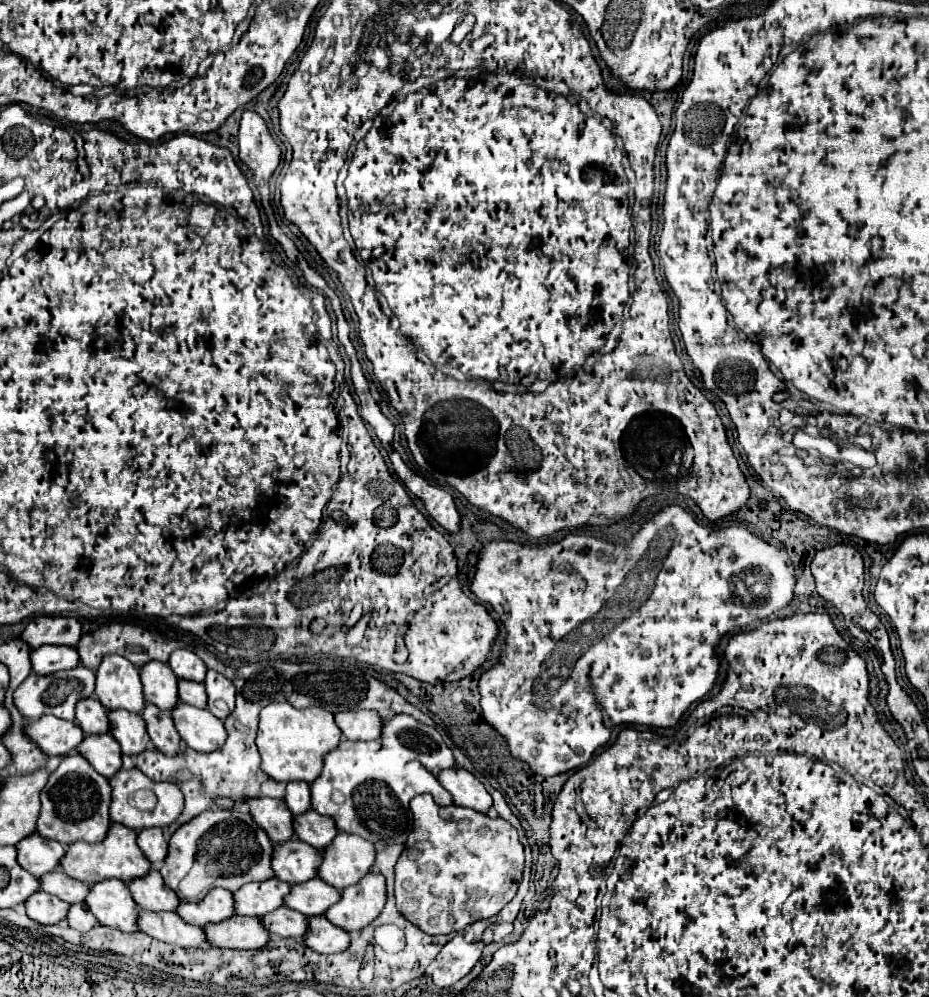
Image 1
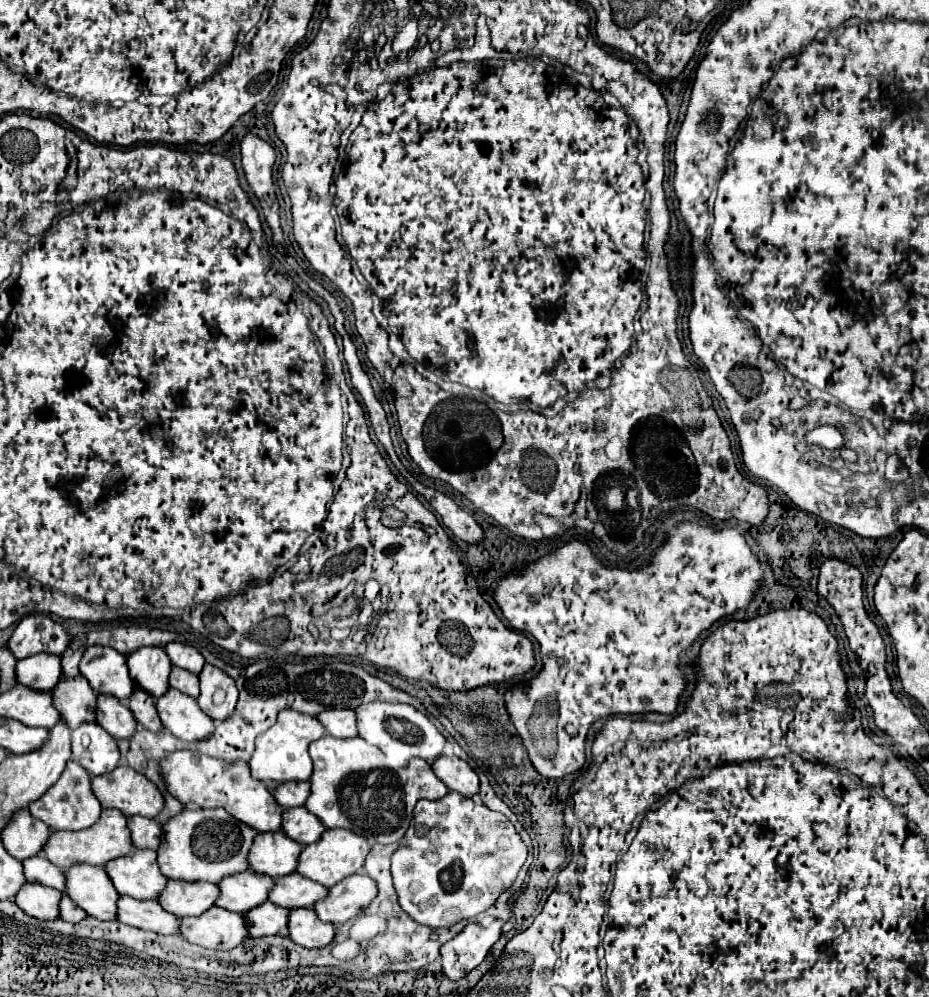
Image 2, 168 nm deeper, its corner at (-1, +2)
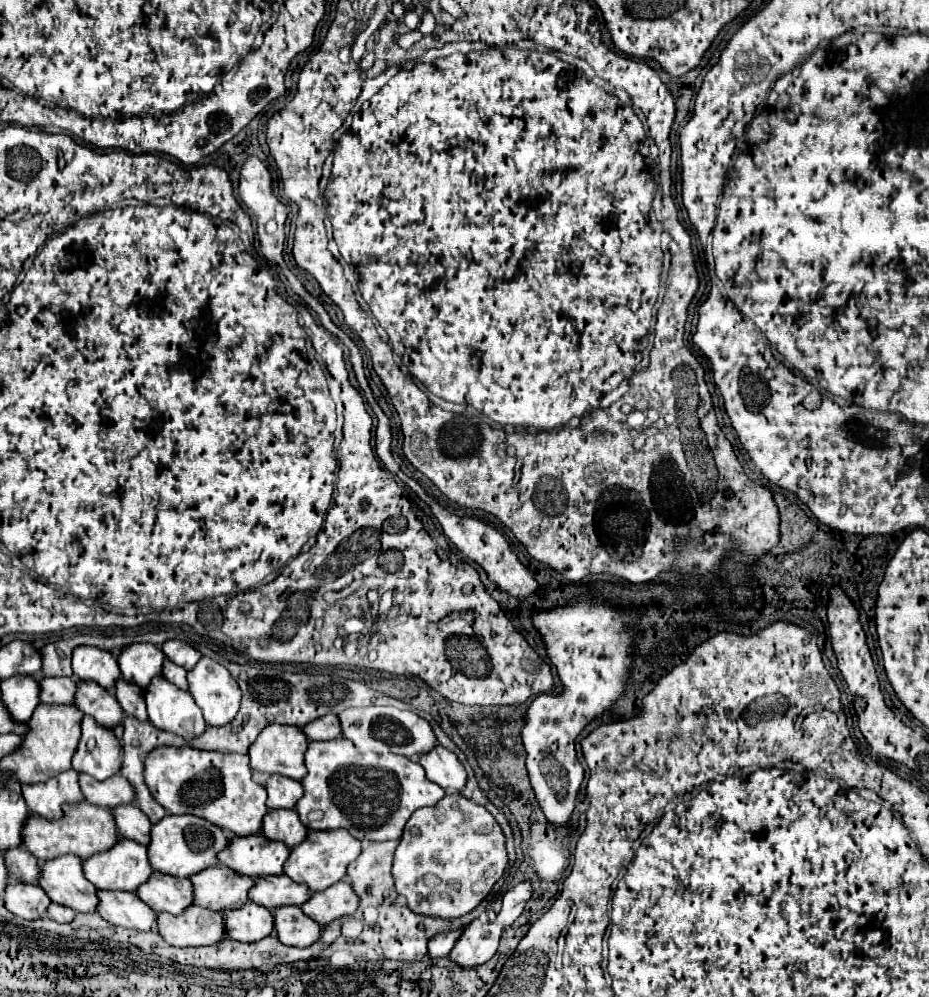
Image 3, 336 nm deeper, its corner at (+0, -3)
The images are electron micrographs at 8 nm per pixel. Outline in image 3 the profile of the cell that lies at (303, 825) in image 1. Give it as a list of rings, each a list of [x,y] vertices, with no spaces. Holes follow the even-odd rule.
[[[272,809],[266,813],[262,833],[272,841],[282,841],[288,847],[296,847],[308,837],[308,829],[302,825],[294,809]]]

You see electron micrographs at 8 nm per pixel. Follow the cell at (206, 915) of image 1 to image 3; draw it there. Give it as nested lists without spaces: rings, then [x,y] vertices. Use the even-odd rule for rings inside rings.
[[[152,873],[150,881],[138,887],[136,895],[158,913],[182,915],[194,903],[190,879],[178,879],[164,873]]]

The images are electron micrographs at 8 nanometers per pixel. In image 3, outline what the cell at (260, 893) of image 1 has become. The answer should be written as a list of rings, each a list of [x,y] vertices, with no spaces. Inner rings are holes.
[[[226,867],[204,869],[190,877],[190,881],[194,883],[194,905],[216,913],[246,905],[250,901],[248,891],[254,885],[254,879],[238,875]]]

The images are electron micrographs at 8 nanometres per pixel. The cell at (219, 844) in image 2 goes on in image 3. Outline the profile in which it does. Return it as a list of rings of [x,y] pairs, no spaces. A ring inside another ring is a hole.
[[[166,815],[152,827],[148,859],[152,869],[172,877],[192,877],[202,869],[218,865],[218,853],[230,845],[230,835],[222,827],[196,815]]]

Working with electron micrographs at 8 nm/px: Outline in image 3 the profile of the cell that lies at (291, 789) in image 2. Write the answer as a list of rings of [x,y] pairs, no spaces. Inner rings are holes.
[[[272,775],[266,783],[268,801],[266,805],[270,809],[292,809],[298,799],[302,799],[302,785],[296,779]]]

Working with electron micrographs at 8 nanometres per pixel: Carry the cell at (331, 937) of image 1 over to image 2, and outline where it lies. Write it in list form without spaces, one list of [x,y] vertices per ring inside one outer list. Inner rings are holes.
[[[311,908],[289,910],[289,938],[303,948],[323,948],[335,936],[335,926],[321,922]]]

